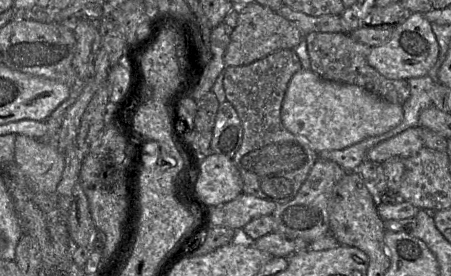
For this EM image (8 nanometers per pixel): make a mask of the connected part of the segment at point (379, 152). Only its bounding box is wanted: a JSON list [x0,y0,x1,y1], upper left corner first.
[366,126,423,163]

